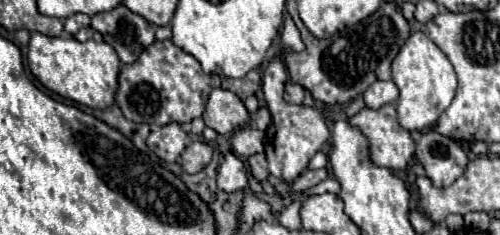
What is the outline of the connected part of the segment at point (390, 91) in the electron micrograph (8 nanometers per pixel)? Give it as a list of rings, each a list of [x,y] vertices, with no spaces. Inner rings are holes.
[[[377,80],[363,92],[363,100],[369,108],[381,108],[383,104],[397,100],[397,86],[391,80]]]

